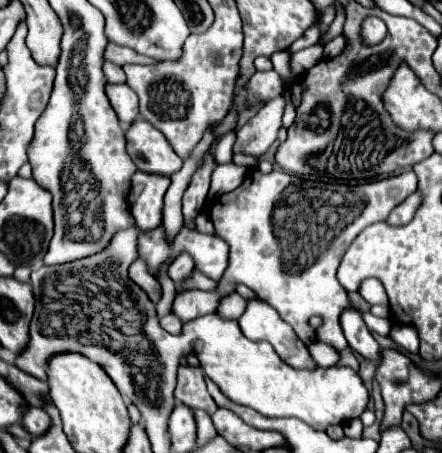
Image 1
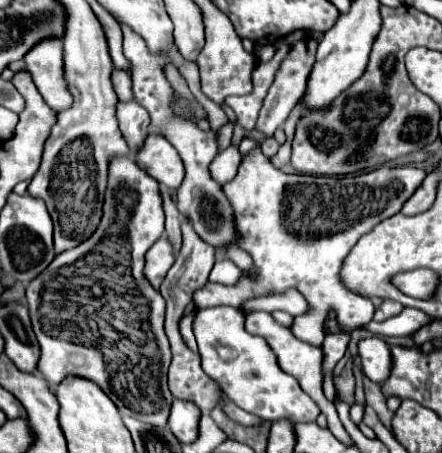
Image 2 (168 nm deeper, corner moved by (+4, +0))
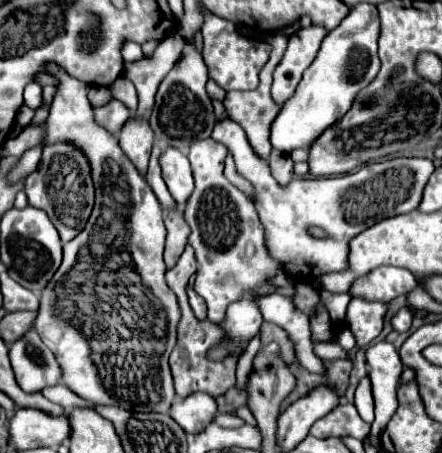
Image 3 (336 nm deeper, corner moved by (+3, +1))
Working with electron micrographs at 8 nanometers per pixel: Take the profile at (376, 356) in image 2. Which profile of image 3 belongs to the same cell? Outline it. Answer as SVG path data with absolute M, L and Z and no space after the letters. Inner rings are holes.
M390 342L372 344L366 350L366 362L370 368L368 376L372 380L372 392L376 402L376 420L372 422L370 434L380 436L398 408L396 390L400 386L400 374L404 366L398 350Z

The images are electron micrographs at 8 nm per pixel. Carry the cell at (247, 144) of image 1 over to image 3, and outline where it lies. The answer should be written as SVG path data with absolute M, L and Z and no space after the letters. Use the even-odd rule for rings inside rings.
M310 24L308 28L300 28L290 36L288 50L280 64L274 70L274 84L272 84L272 98L278 104L284 104L296 90L304 70L314 62L322 38L328 34L324 26Z

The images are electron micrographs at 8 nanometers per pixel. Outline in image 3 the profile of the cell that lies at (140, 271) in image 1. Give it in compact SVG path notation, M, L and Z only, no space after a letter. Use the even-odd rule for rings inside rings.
M180 208L170 210L170 214L166 214L166 250L164 250L164 262L168 268L172 268L180 254L184 252L184 246L188 244L188 236L190 236L190 226L184 220L184 212Z

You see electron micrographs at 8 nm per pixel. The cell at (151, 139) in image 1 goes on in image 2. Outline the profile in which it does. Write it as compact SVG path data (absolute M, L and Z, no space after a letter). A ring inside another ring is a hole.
M159 133L147 135L141 149L135 153L135 163L143 171L147 171L155 181L159 181L161 185L167 185L169 189L177 189L185 175L185 169L177 151Z

